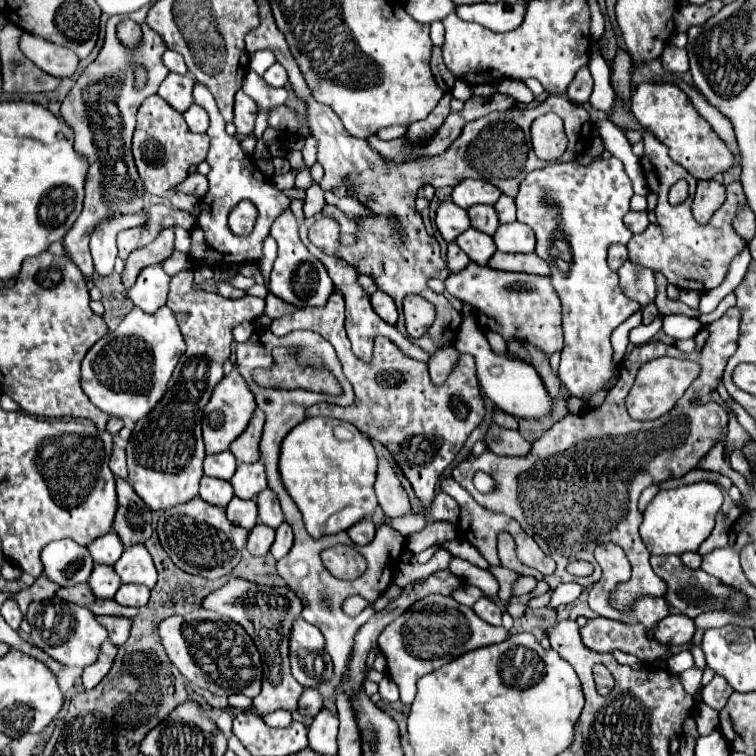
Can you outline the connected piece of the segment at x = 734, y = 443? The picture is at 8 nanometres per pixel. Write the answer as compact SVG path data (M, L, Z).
M731 413L729 415L729 433L727 433L727 453L731 453L733 449L741 449L743 447L743 443L747 443L749 441L749 435L747 435L747 431L737 423L737 419L735 419L735 415Z

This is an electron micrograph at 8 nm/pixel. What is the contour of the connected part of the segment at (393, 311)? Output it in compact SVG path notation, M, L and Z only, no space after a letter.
M381 291L373 293L371 295L371 305L373 305L373 309L377 311L377 315L383 321L395 325L395 321L397 321L397 307L395 307L395 303L393 303L393 299L389 295L383 295Z

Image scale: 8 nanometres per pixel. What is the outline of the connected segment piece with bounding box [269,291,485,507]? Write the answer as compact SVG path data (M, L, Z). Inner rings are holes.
M333 291L323 307L303 307L291 315L275 319L269 329L277 337L283 337L297 329L309 329L325 337L335 347L337 357L343 365L343 373L353 385L355 401L349 407L315 403L307 409L307 417L315 417L319 413L353 423L361 433L367 433L371 439L387 445L395 461L411 481L423 507L429 507L439 475L455 459L469 433L485 417L485 401L477 381L475 359L471 359L471 355L461 355L457 369L441 387L435 387L429 381L425 363L407 359L389 339L383 337L377 339L373 361L363 363L351 351L349 337L343 329L343 313L345 301L341 293Z

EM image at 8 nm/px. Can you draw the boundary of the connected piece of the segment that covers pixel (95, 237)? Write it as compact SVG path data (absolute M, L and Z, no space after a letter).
M143 213L137 215L113 215L103 219L95 231L91 233L91 255L95 263L95 271L99 275L109 275L113 271L113 263L117 257L117 235L129 227L141 225L145 221Z

